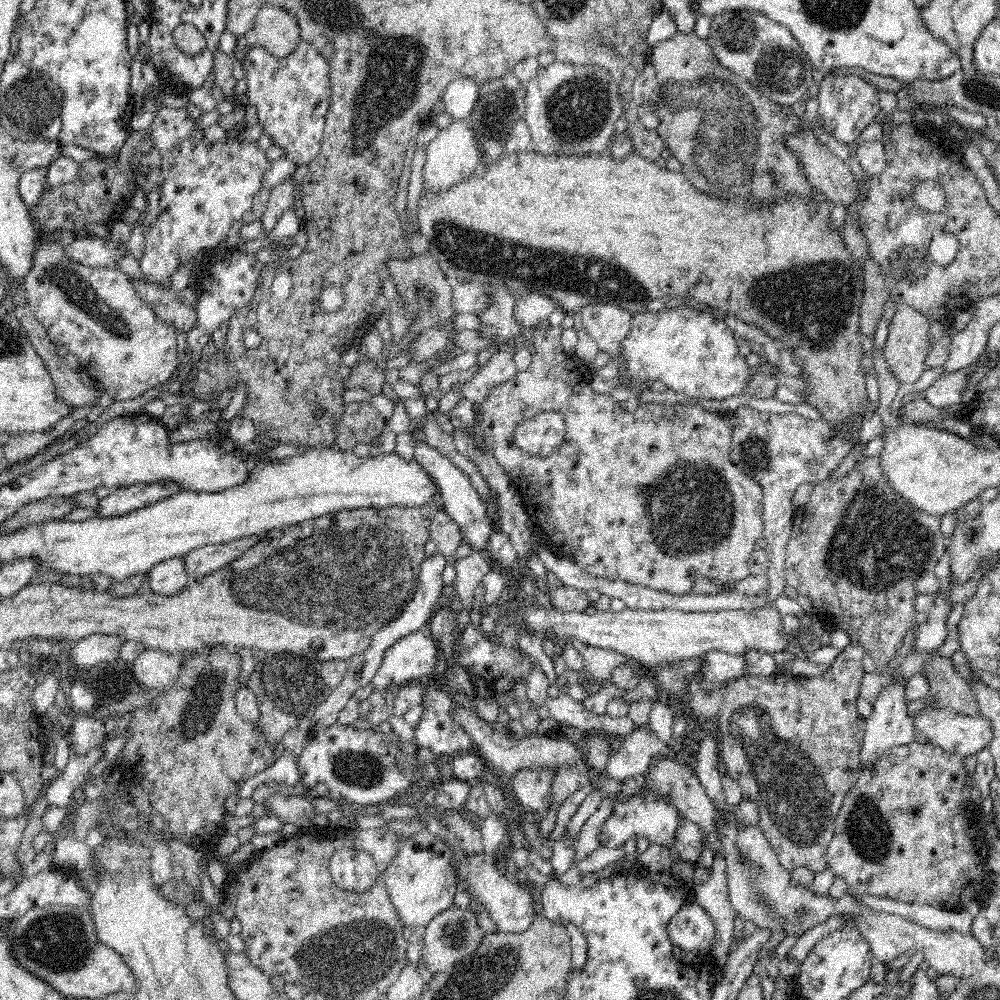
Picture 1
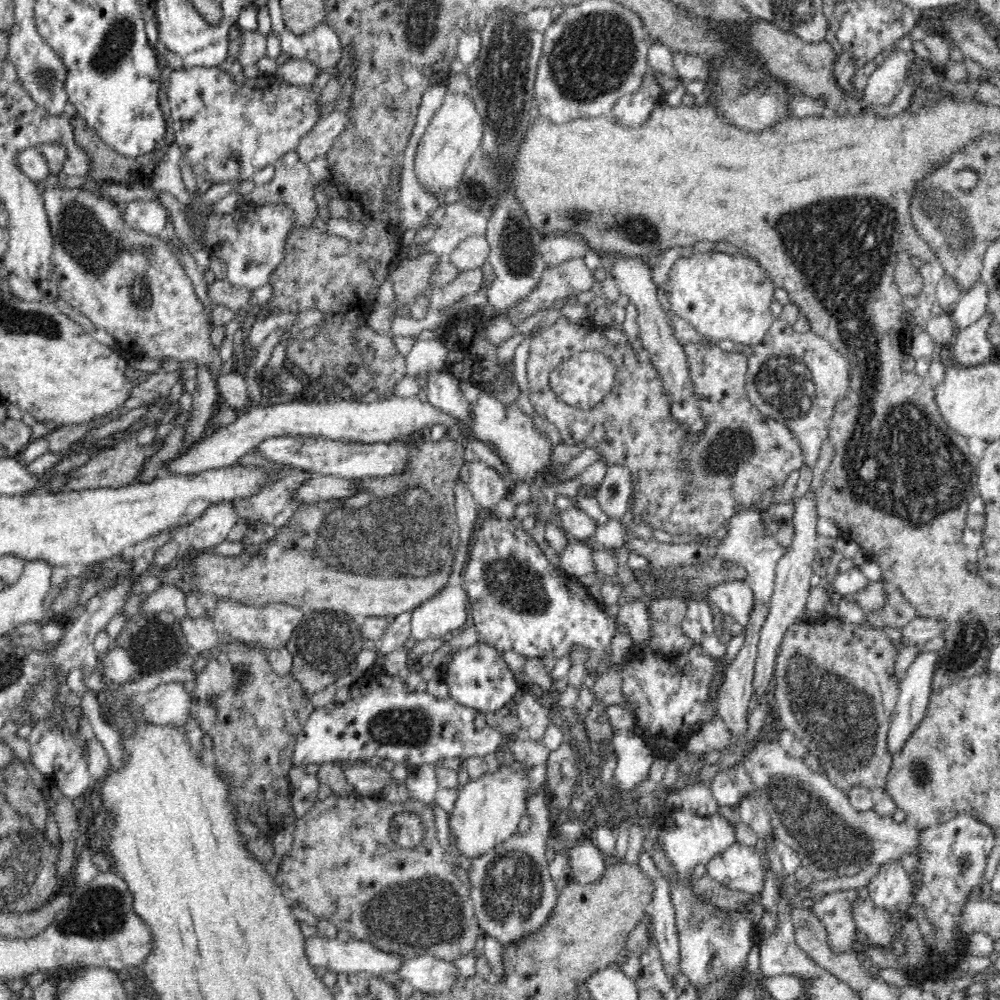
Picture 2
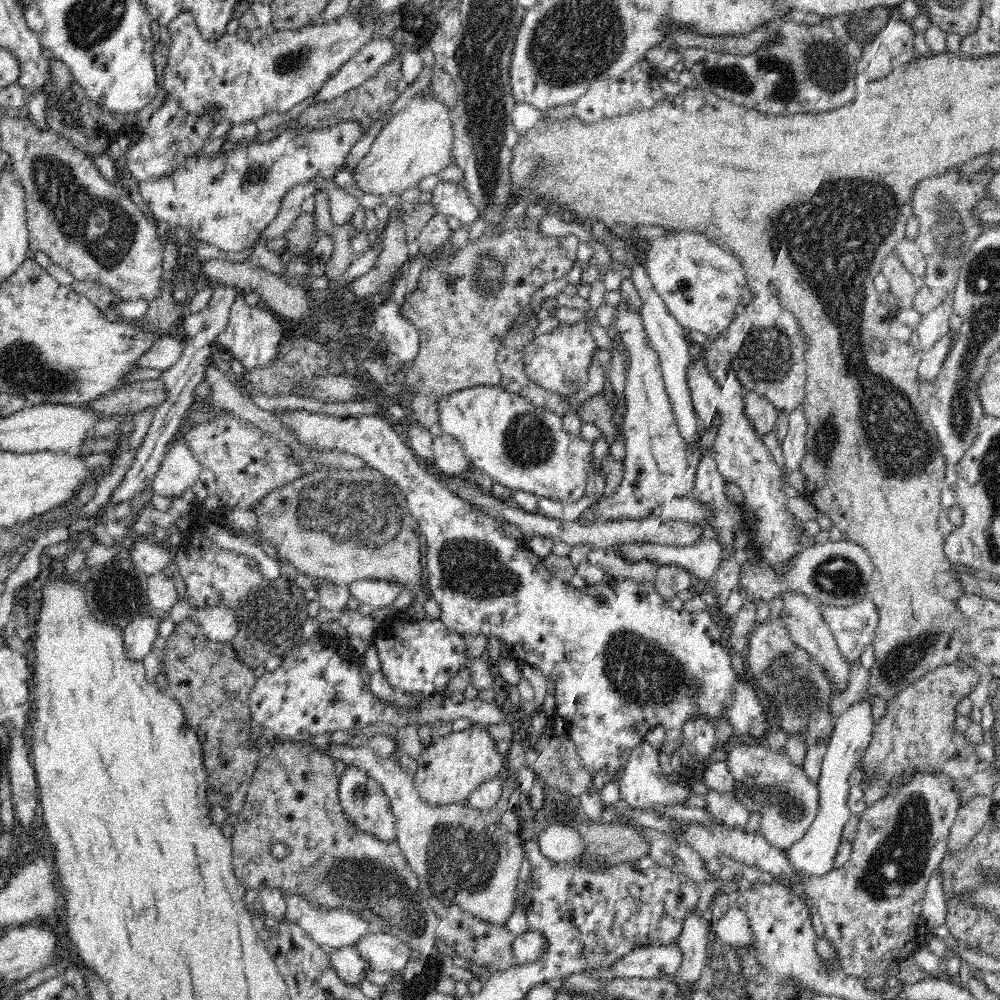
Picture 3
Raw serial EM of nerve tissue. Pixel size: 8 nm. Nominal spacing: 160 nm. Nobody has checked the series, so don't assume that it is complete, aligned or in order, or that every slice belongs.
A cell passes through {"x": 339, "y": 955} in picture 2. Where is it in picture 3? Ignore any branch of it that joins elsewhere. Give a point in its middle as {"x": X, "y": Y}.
{"x": 332, "y": 929}

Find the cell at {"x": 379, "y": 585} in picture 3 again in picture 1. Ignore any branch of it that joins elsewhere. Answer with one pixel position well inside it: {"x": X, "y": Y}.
{"x": 415, "y": 657}

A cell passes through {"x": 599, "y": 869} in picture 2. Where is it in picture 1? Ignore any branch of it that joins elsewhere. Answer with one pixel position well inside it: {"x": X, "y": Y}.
{"x": 510, "y": 905}

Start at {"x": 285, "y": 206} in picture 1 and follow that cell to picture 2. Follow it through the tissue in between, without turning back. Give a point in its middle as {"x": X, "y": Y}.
{"x": 317, "y": 143}

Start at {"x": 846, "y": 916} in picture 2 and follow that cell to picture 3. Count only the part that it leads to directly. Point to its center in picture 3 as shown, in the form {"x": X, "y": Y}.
{"x": 785, "y": 958}

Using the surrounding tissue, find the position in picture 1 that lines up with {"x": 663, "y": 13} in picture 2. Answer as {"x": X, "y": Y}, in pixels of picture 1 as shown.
{"x": 650, "y": 68}

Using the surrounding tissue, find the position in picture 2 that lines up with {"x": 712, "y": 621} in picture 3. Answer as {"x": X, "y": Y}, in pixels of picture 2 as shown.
{"x": 748, "y": 649}

